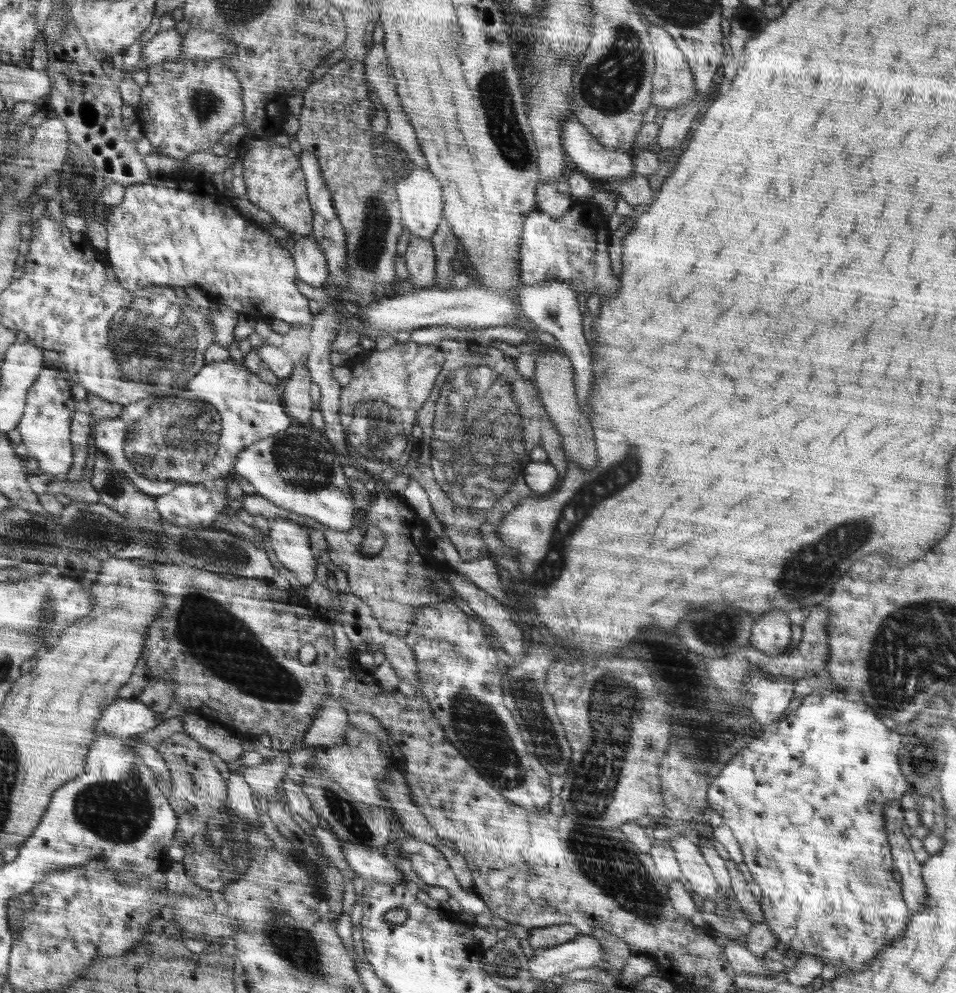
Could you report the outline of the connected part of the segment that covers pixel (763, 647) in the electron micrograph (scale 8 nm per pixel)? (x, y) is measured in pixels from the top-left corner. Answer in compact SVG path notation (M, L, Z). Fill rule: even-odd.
M771 610L756 618L750 636L750 646L766 655L784 654L791 644L791 623L784 611Z

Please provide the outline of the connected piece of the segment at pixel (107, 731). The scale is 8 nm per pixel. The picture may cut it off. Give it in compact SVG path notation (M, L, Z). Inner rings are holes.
M119 698L104 712L97 740L100 737L132 738L134 735L159 728L162 722L162 714L154 712L152 707L146 706L138 698Z

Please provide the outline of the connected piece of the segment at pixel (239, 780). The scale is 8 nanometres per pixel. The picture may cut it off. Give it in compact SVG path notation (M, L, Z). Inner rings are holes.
M234 772L229 782L230 799L229 811L233 819L242 819L249 823L258 823L258 812L254 806L255 795L246 782L244 782L242 775Z

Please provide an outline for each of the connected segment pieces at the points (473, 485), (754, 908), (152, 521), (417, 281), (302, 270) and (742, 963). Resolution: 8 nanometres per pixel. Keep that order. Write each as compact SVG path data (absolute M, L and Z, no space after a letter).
M448 339L438 342L438 347L446 355L446 364L436 377L434 392L418 412L416 424L423 430L423 436L416 443L416 450L410 452L418 466L409 471L409 478L416 480L428 494L435 517L443 524L445 535L459 555L465 561L488 558L488 554L492 554L492 546L488 546L488 538L484 538L484 526L498 526L510 512L510 506L514 510L532 494L523 479L526 465L532 458L532 450L544 448L548 453L547 462L556 466L562 478L566 476L561 435L543 407L540 393L536 392L537 385L520 374L516 357L509 357L504 350L496 349L496 345L483 346L475 341Z
M729 859L728 861L726 861L726 866L731 878L730 890L732 891L734 904L742 908L742 910L746 914L745 918L747 918L751 924L764 922L764 913L761 909L761 902L758 899L756 900L756 898L754 897L754 894L750 889L751 883L747 882L746 879L744 879L744 875L742 875L739 866L734 861Z
M94 451L93 464L95 467L91 480L102 495L101 502L127 516L130 524L139 524L148 532L161 534L161 530L164 530L164 518L157 509L157 497L152 498L150 494L140 490L127 477L125 472L122 472L119 468L115 468L115 466L111 463L111 460L107 457L106 451Z
M411 234L405 259L414 292L432 288L435 284L435 250L431 241Z
M295 235L292 239L291 253L296 261L297 278L314 288L325 287L329 270L322 249L316 245L313 236Z
M729 938L725 943L726 946L723 950L727 955L728 962L738 974L773 977L786 970L779 961L757 957L746 947L737 944L734 939Z

